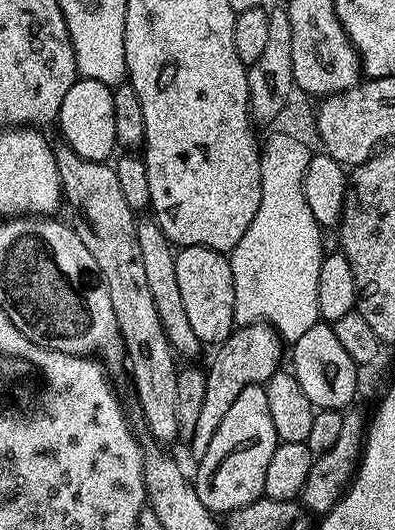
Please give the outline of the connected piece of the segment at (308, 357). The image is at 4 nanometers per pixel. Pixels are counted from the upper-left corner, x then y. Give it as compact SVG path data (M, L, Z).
M326 322L307 325L292 348L292 371L300 382L311 402L317 409L345 409L358 392L359 365L355 364L340 340L336 338L333 327Z

